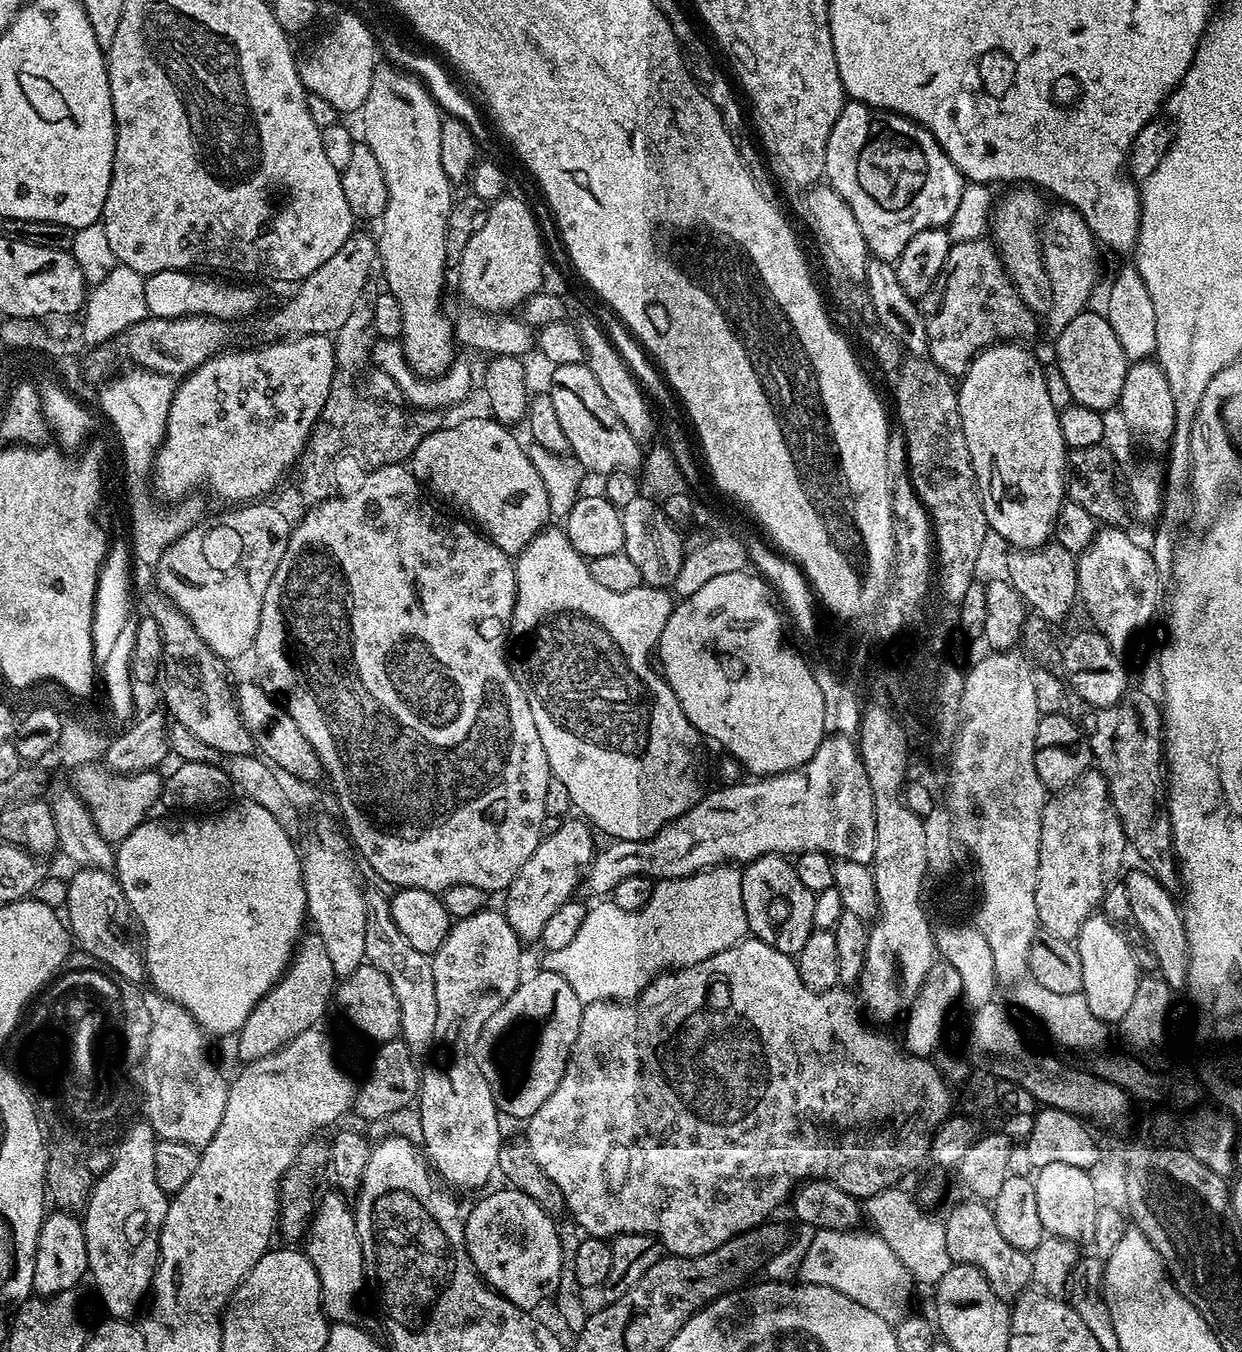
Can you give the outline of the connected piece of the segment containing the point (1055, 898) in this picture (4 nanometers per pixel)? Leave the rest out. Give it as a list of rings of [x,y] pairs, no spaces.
[[[1099,770],[1082,773],[1069,788],[1045,799],[1034,902],[1038,902],[1040,928],[1048,931],[1049,937],[1075,941],[1082,922],[1101,907],[1108,885],[1121,875],[1124,850],[1122,822]]]

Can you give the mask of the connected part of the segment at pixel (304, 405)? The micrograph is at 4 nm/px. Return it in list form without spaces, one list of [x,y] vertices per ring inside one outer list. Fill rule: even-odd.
[[[294,336],[291,340],[276,340],[272,344],[260,344],[259,346],[255,346],[256,348],[252,348],[249,352],[228,352],[229,350],[221,351],[219,354],[215,356],[211,356],[210,359],[207,360],[205,364],[202,366],[198,366],[195,370],[188,373],[187,376],[183,377],[177,383],[176,392],[172,396],[172,401],[170,402],[170,414],[168,415],[168,421],[166,422],[166,426],[164,427],[164,441],[160,444],[160,449],[156,451],[156,459],[152,461],[152,471],[150,473],[150,484],[153,484],[156,487],[155,495],[159,497],[161,496],[164,500],[180,500],[183,496],[188,496],[191,494],[195,488],[209,488],[210,491],[213,492],[214,495],[217,496],[220,500],[229,500],[229,505],[232,506],[243,506],[249,502],[259,501],[261,498],[267,497],[264,496],[267,492],[272,492],[276,487],[280,484],[280,479],[283,478],[284,475],[287,474],[288,471],[293,471],[294,465],[299,461],[303,450],[304,445],[308,443],[308,435],[312,432],[312,427],[316,425],[317,420],[320,418],[320,411],[322,410],[322,406],[326,402],[326,398],[330,394],[330,390],[332,389],[332,379],[334,378],[334,374],[336,373],[336,350],[333,344],[333,341],[329,339],[328,336]]]

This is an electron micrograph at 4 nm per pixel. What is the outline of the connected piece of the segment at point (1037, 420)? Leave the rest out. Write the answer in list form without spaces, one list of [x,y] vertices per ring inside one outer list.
[[[1001,342],[993,344],[990,348],[985,348],[979,352],[972,360],[967,372],[964,373],[958,384],[958,406],[960,407],[960,417],[962,418],[962,430],[966,434],[966,442],[970,450],[970,458],[974,466],[976,483],[980,489],[982,506],[986,514],[986,522],[993,533],[996,532],[1013,549],[1036,549],[1049,543],[1053,539],[1056,531],[1056,519],[1060,516],[1060,507],[1066,502],[1066,481],[1068,479],[1068,454],[1069,447],[1062,438],[1062,426],[1060,425],[1060,413],[1050,402],[1048,391],[1046,390],[1046,378],[1044,377],[1045,365],[1036,361],[1034,353],[1020,342]]]

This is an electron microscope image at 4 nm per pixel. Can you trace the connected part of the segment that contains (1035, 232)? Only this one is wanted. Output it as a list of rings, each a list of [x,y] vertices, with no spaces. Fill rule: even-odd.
[[[1016,186],[1013,192],[997,199],[991,214],[990,236],[994,241],[1018,294],[1028,303],[1031,312],[1047,313],[1052,307],[1052,290],[1044,269],[1042,225],[1046,219],[1045,197],[1035,187]]]

